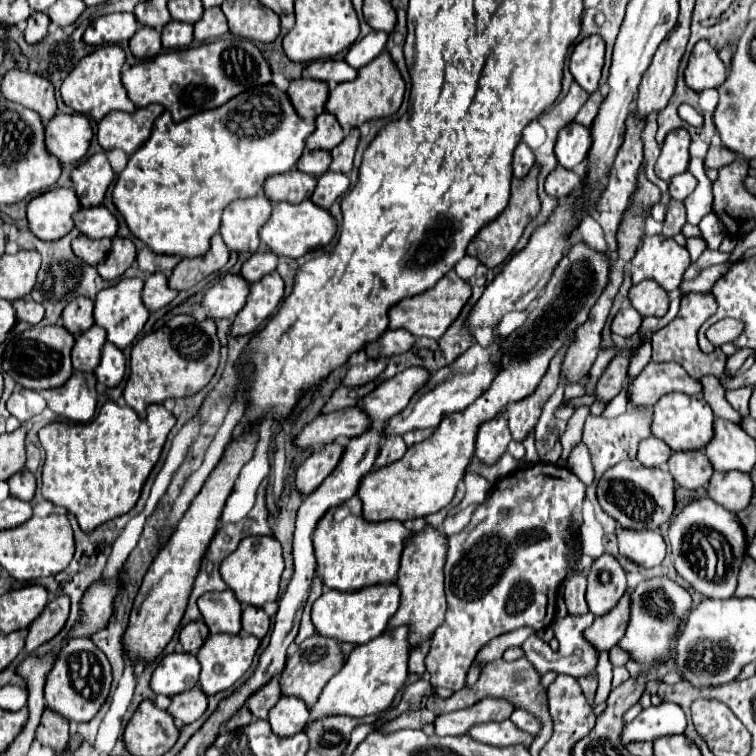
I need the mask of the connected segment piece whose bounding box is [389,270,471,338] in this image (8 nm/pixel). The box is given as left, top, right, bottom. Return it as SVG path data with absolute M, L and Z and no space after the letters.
M451 270L445 278L441 278L433 288L427 292L421 292L413 298L405 298L399 304L395 304L389 310L389 328L405 328L413 336L427 336L427 338L441 338L445 330L451 326L451 322L461 314L463 306L471 298L471 286L461 280L455 270Z

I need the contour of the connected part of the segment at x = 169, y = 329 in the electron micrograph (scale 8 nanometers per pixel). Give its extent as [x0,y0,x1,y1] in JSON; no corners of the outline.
[123,316,219,420]

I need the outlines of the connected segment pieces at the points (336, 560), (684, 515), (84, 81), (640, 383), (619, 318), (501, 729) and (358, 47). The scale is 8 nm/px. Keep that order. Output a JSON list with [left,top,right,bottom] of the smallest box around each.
[[313,496,411,592],[669,498,745,598],[61,46,135,122],[629,362,703,406],[611,308,641,338],[469,720,531,746],[345,32,389,68]]

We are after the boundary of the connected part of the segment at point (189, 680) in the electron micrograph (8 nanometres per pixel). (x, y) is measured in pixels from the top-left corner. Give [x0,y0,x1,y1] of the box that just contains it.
[151,654,199,696]

